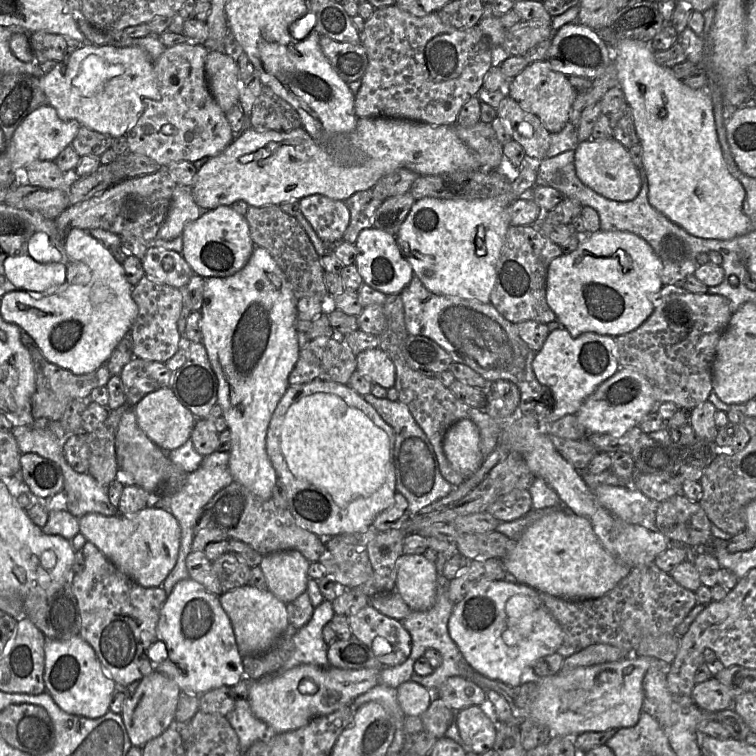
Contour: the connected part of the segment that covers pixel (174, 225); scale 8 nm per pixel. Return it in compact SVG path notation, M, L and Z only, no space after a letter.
M177 185L166 219L158 232L158 237L163 240L180 237L184 226L200 217L204 211L196 204L191 187Z

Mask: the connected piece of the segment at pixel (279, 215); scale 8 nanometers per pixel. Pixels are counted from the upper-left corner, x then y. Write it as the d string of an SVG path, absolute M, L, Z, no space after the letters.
M279 205L249 207L244 215L255 247L267 250L283 271L297 299L313 297L323 302L332 301L324 281L321 257L303 227L294 216L281 210Z

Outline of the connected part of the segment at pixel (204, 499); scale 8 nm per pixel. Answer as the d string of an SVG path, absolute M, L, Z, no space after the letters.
M214 451L212 454L203 458L200 467L196 471L186 475L180 491L174 495L157 497L157 500L169 500L169 511L177 519L181 529L181 542L176 565L161 586L168 594L179 581L190 578L186 567L186 558L191 553L195 526L201 516L204 506L218 491L227 487L234 481L229 470L229 459L229 452Z

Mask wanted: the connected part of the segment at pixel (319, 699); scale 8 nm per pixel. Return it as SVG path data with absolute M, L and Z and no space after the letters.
M317 665L295 666L266 682L254 680L249 687L249 702L253 715L277 734L307 725L312 719L348 707L360 695L379 684L379 670L344 670Z

